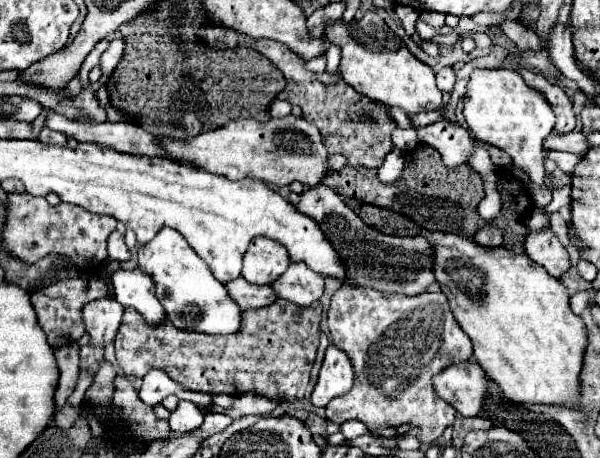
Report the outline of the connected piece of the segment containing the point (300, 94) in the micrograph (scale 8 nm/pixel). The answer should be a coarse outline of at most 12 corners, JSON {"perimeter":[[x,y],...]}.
{"perimeter":[[205,26],[215,48],[249,46],[285,74],[279,100],[301,106],[329,154],[379,168],[397,122],[341,72],[313,74],[275,40]]}

